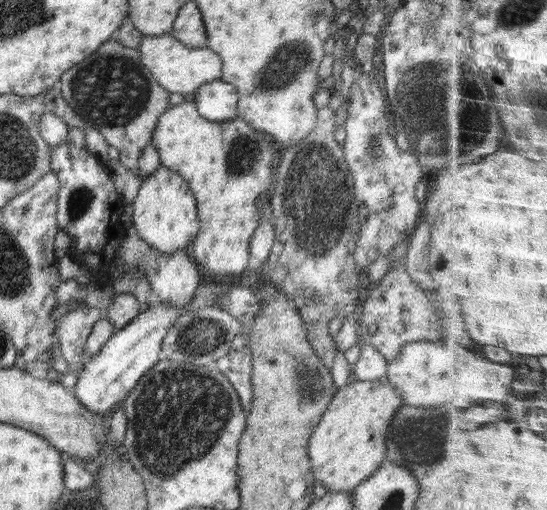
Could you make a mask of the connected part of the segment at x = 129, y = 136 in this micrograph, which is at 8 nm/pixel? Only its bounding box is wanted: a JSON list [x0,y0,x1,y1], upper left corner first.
[57,40,171,179]

